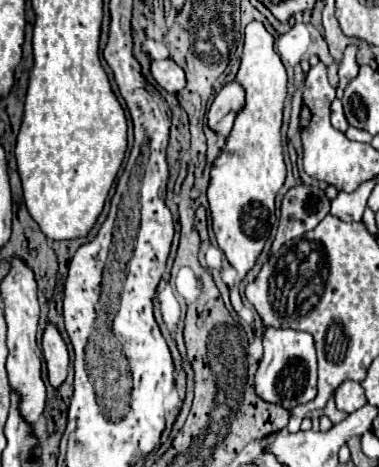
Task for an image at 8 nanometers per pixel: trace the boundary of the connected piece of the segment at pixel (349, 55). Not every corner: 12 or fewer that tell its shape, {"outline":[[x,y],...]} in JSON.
{"outline":[[350,45],[340,61],[338,75],[352,81],[358,75],[356,47]]}

